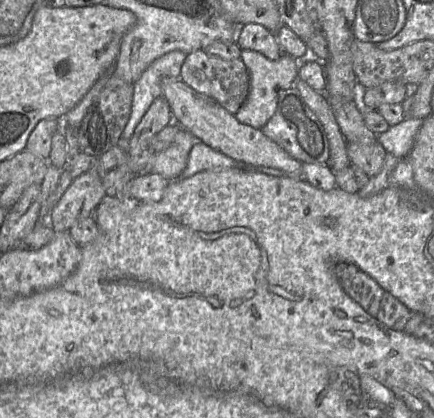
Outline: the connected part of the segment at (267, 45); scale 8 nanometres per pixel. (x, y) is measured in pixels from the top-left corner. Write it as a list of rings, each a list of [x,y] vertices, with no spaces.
[[[256,23],[243,25],[236,43],[241,50],[257,51],[270,60],[277,60],[283,54],[276,33]]]

